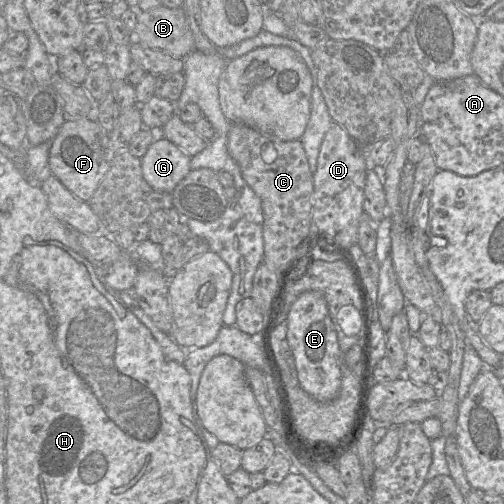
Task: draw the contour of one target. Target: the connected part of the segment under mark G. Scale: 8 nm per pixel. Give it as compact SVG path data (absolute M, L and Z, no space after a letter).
M158 135L141 157L143 178L154 189L172 193L191 170L190 159L178 146Z

